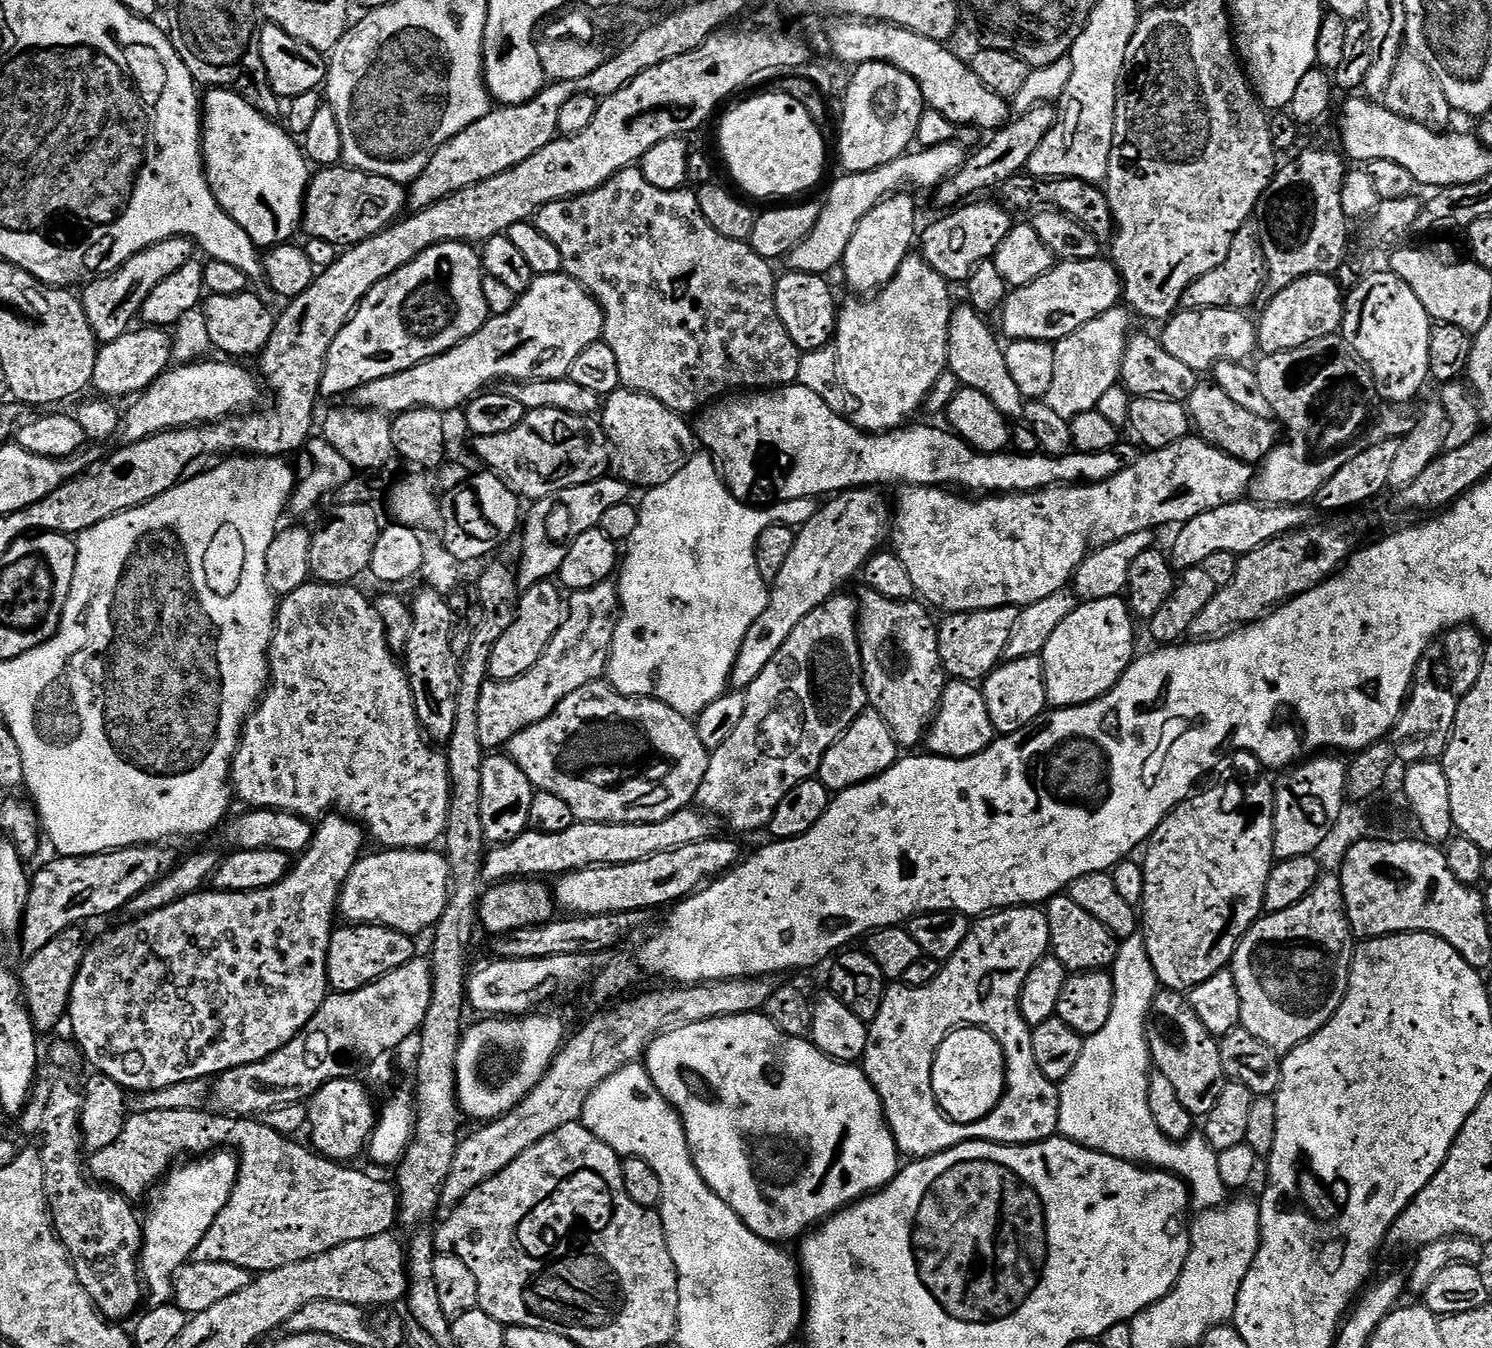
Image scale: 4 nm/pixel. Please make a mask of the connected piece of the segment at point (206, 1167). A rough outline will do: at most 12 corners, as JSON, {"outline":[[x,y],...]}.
{"outline":[[237,1153],[181,1163],[142,1220],[142,1284],[173,1299],[178,1270],[230,1202]]}

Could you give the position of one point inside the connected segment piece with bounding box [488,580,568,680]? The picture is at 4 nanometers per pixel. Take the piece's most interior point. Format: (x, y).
(542, 609)

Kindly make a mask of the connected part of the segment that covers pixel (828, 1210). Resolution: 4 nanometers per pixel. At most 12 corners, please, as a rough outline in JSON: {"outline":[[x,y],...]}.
{"outline":[[760,1012],[646,1053],[698,1174],[799,1241],[902,1167],[864,1069]]}

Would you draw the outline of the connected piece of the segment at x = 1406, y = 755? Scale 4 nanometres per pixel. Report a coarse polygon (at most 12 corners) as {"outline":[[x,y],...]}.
{"outline":[[1440,684],[1407,693],[1390,733],[1404,766],[1439,761],[1460,705]]}

